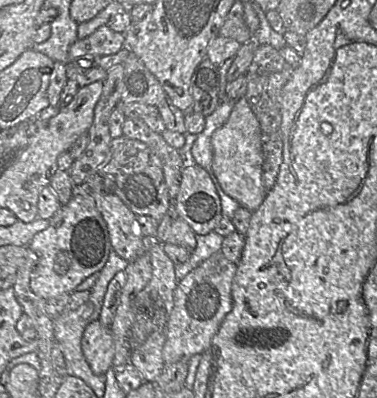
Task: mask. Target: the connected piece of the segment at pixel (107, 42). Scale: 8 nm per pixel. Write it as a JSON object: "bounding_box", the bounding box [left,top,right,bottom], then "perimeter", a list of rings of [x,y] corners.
{"bounding_box":[69,25,124,62],"perimeter":[[[107,25],[97,28],[84,39],[77,39],[69,49],[69,62],[86,55],[108,56],[124,48],[122,33],[111,30]]]}

